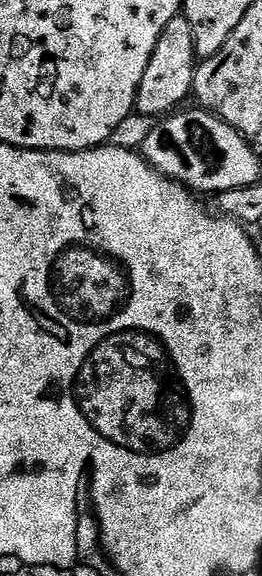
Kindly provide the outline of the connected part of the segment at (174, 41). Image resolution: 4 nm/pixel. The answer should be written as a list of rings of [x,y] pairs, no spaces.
[[[177,16],[170,20],[170,24],[166,24],[166,28],[162,28],[162,36],[158,36],[158,44],[154,44],[150,64],[146,64],[146,76],[142,76],[142,84],[136,93],[135,113],[167,116],[183,107],[187,103],[184,101],[193,93],[192,85],[197,65],[194,28],[190,28],[188,18]]]

